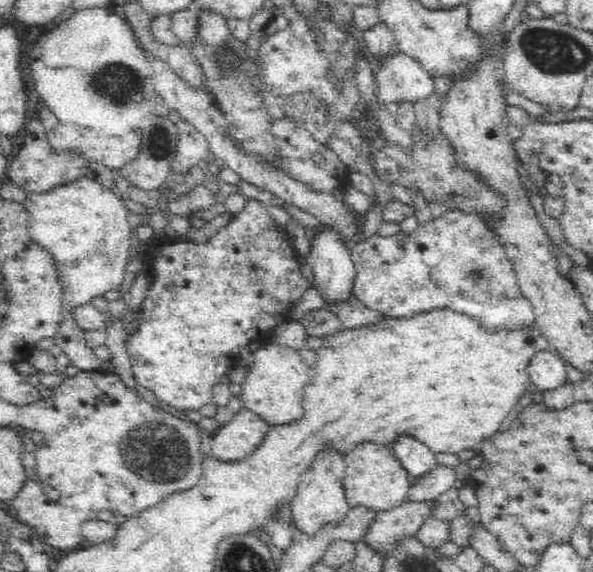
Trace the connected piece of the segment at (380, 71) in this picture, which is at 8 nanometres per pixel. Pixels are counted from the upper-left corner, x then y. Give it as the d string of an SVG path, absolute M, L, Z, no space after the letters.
M399 52L384 59L375 73L376 98L388 103L418 103L435 93L434 79L415 59Z

